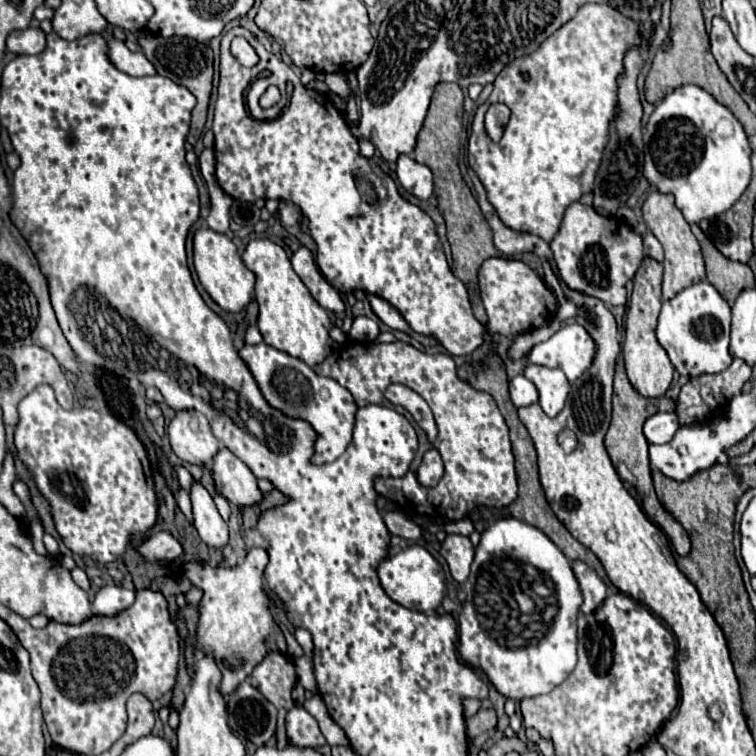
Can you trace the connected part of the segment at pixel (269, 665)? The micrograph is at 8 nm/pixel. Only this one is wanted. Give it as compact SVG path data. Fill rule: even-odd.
M267 652L263 662L253 668L247 680L279 710L277 748L287 748L289 742L285 734L285 716L295 706L291 698L291 690L297 684L293 660L281 652Z

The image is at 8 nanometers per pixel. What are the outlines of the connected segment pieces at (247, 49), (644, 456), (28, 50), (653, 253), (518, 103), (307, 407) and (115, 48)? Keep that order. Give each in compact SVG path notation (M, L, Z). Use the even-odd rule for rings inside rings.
M235 38L231 42L231 54L235 58L257 58L257 54L253 52L253 48L249 46L249 42L245 38Z
M619 358L617 362L617 368L615 368L615 384L613 384L613 420L609 424L609 430L607 430L607 436L605 436L605 446L611 446L609 450L611 452L617 452L617 460L619 462L625 462L625 466L629 468L629 472L637 478L637 492L641 496L641 502L643 502L643 508L647 512L647 516L657 524L661 526L661 530L669 536L669 542L673 544L675 552L679 556L687 556L691 546L689 546L689 536L687 532L681 528L681 524L677 524L677 520L661 506L661 502L657 500L655 496L655 490L653 490L653 480L651 480L651 470L649 470L649 454L647 454L647 440L643 436L643 422L653 416L655 412L674 412L677 404L675 400L669 399L665 396L661 398L645 398L641 396L633 386L631 382L627 380L625 376L625 366L623 366L623 360Z
M25 28L7 36L7 50L13 54L37 54L45 50L45 34L39 28Z
M647 232L643 236L643 244L645 244L645 252L647 252L649 258L653 258L657 262L663 262L663 246L659 244L659 240L651 232Z
M607 2L585 4L575 18L553 32L535 52L513 60L495 78L491 96L475 112L467 160L505 226L551 240L561 226L567 206L593 190L595 174L609 140L609 124L617 118L617 80L625 72L623 58L629 48L641 44L639 30L641 24L637 20L623 16ZM521 70L529 72L529 82L521 78ZM493 102L503 102L511 110L511 118L499 142L489 140L484 126L485 112Z
M265 342L245 344L239 350L239 356L247 362L265 400L273 408L285 412L287 416L301 416L313 424L315 432L319 434L313 454L315 464L333 462L345 452L353 432L353 416L357 412L357 406L353 404L353 396L349 396L349 390L341 388L333 378L317 376L303 360L279 352Z
M115 38L107 40L107 48L109 48L107 56L109 56L111 64L113 64L117 70L121 70L121 72L125 72L125 74L129 74L129 76L157 74L155 68L153 68L153 64L149 64L149 60L145 60L145 56L141 56L141 50L129 52L129 48L125 46L125 42L115 40Z

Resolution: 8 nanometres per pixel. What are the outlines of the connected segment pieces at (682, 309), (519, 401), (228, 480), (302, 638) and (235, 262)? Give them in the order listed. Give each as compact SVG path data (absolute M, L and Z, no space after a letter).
M699 282L681 290L673 300L663 302L659 316L657 338L667 350L671 364L683 376L699 374L717 374L731 364L729 356L729 326L731 326L731 308L721 298L721 294L709 284Z
M515 376L509 380L509 394L511 394L511 400L517 408L535 404L539 398L535 384L531 380L527 380L525 376Z
M227 448L213 456L213 480L217 492L237 506L251 506L261 500L257 478L253 472Z
M297 628L294 635L297 642L302 647L304 654L312 656L313 654L313 640L310 632L304 628Z
M199 228L193 236L193 264L201 286L223 310L239 312L249 304L253 296L255 274L243 264L241 256L237 254L237 246L225 234L211 228Z

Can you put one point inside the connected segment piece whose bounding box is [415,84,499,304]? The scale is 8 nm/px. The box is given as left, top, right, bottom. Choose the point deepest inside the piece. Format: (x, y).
(471, 241)

